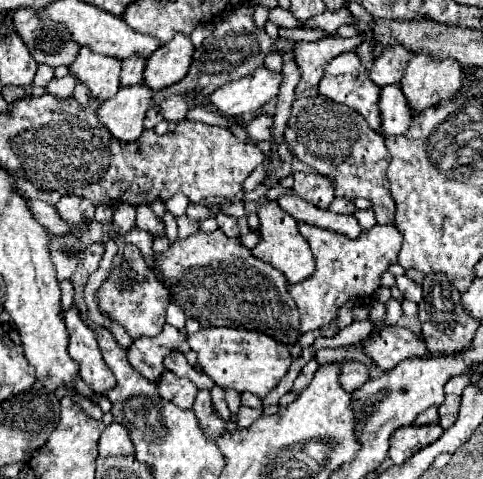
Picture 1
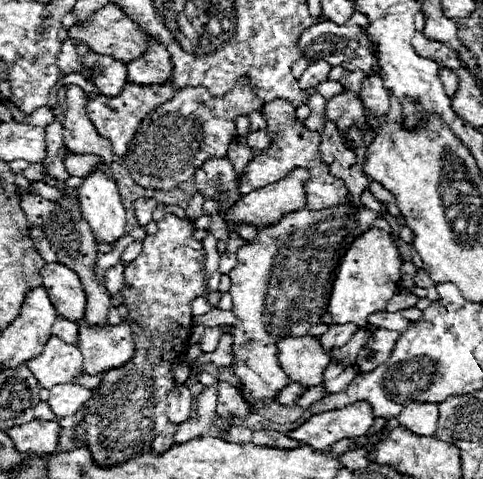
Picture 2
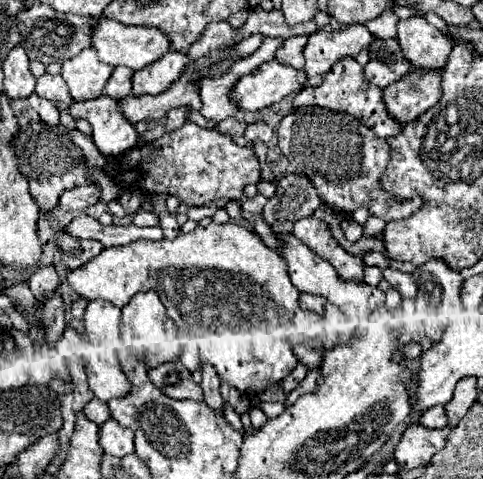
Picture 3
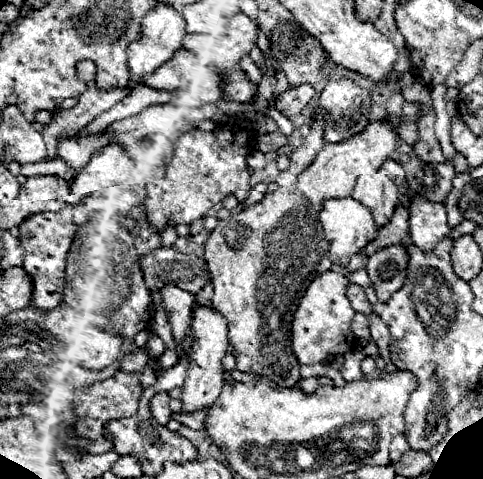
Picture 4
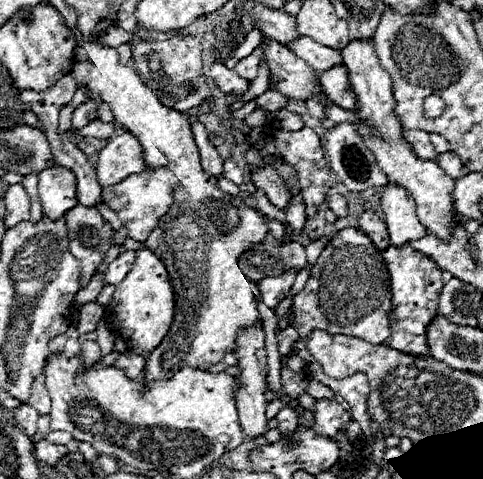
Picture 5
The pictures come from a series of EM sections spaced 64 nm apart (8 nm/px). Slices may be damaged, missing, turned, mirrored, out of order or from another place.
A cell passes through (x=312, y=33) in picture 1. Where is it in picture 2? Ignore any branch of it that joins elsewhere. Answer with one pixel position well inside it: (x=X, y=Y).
(x=59, y=170)

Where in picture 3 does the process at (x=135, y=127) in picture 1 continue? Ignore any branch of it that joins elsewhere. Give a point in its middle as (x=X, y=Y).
(x=113, y=134)

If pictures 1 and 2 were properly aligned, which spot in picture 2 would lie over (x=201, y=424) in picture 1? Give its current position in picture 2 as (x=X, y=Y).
(x=420, y=329)

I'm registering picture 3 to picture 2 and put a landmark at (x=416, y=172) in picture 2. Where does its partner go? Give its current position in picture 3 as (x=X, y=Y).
(x=338, y=405)

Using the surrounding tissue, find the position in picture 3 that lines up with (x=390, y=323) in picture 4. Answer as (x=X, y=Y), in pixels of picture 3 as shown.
(x=212, y=413)

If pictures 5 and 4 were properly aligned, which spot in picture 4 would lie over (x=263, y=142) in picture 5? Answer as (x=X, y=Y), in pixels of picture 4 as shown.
(x=237, y=154)

